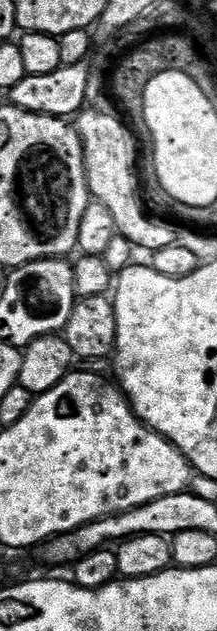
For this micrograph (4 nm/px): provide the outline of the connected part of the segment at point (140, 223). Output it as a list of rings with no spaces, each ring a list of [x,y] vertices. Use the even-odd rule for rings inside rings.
[[[86,107],[75,118],[75,128],[81,137],[83,147],[85,178],[89,184],[92,200],[103,203],[103,207],[111,211],[118,234],[127,238],[138,250],[152,251],[178,244],[179,237],[167,222],[156,221],[155,218],[145,214],[145,205],[141,202],[141,189],[137,186],[139,141],[134,137],[128,124],[116,112],[113,113]]]

